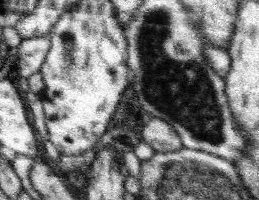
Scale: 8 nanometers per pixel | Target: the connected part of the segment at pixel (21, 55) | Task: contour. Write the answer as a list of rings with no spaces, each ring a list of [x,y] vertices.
[[[50,35],[23,39],[17,47],[17,72],[20,77],[28,78],[39,72],[51,47]]]

